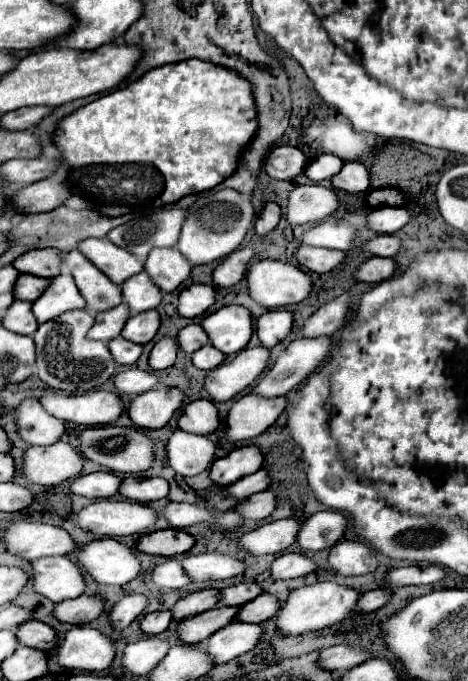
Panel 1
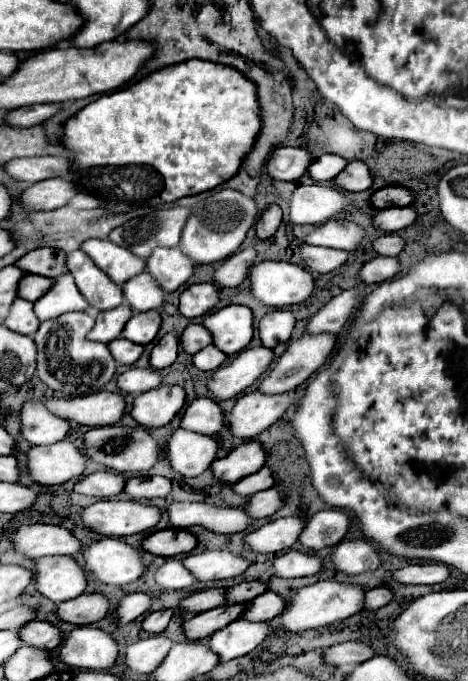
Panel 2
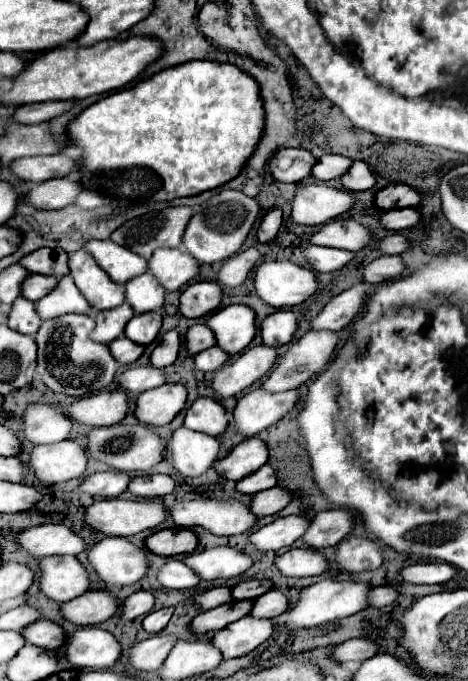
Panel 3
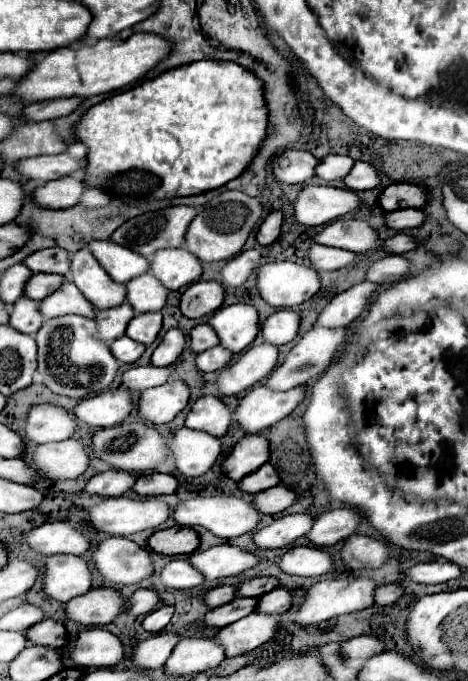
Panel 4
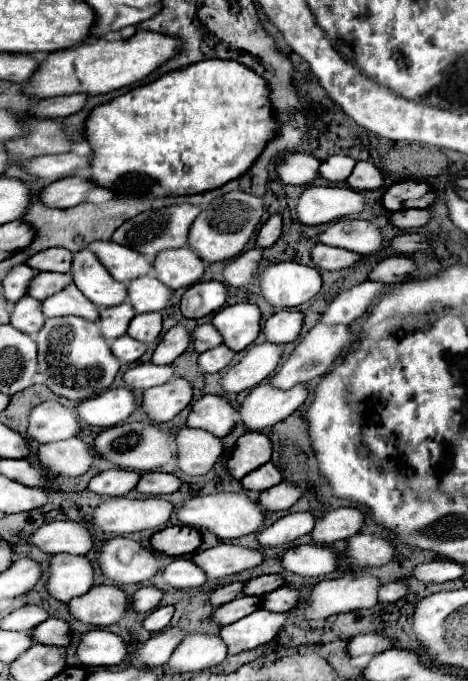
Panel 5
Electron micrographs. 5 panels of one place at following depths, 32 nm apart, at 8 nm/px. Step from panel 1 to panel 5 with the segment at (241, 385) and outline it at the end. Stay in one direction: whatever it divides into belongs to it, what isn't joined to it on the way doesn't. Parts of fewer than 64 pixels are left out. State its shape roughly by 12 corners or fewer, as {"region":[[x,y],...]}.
{"region":[[252,346],[222,374],[222,390],[238,394],[268,378],[282,346]]}

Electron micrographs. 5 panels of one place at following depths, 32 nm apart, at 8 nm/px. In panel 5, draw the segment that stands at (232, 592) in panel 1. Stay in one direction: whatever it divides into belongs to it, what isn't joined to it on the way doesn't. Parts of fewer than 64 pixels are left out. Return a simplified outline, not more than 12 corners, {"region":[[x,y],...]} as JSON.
{"region":[[276,574],[258,576],[244,584],[244,596],[264,596],[284,586]]}

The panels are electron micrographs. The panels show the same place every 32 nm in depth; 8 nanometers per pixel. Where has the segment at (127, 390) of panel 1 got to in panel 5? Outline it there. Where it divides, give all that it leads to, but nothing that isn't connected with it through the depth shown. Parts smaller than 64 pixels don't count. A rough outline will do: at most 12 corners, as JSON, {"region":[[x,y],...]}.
{"region":[[152,362],[130,368],[124,382],[132,390],[166,384],[172,364]]}

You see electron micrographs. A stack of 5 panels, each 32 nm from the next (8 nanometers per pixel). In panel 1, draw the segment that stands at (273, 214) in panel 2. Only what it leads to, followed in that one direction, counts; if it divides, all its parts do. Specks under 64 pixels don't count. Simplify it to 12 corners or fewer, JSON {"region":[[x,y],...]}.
{"region":[[276,202],[262,206],[254,228],[266,236],[282,218]]}

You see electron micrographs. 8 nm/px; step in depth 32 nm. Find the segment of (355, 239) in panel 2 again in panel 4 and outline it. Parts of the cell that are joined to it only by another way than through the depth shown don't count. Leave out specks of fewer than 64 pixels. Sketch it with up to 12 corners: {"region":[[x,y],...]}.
{"region":[[338,218],[314,242],[350,252],[380,246],[366,222]]}

